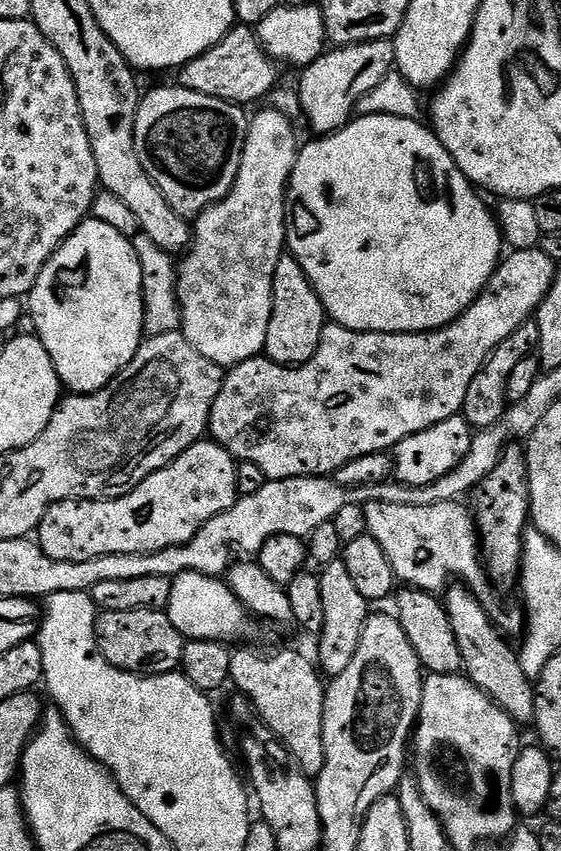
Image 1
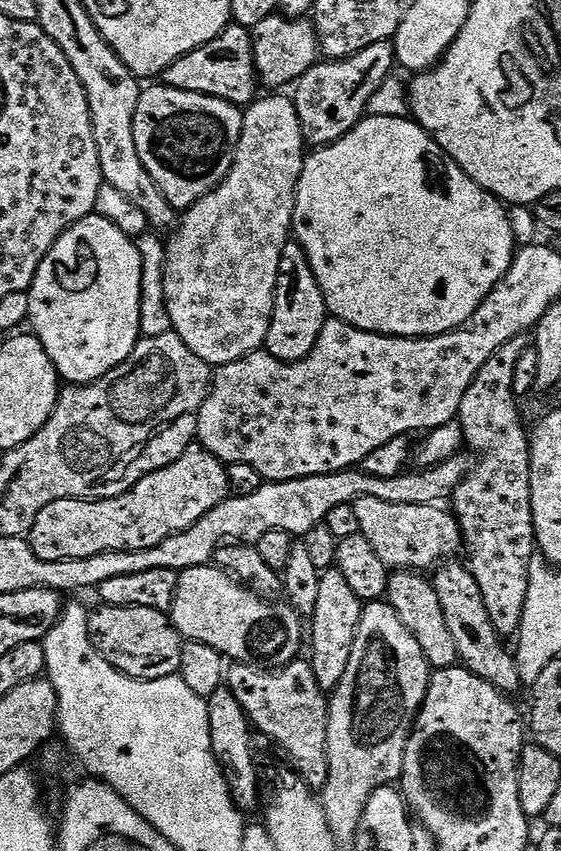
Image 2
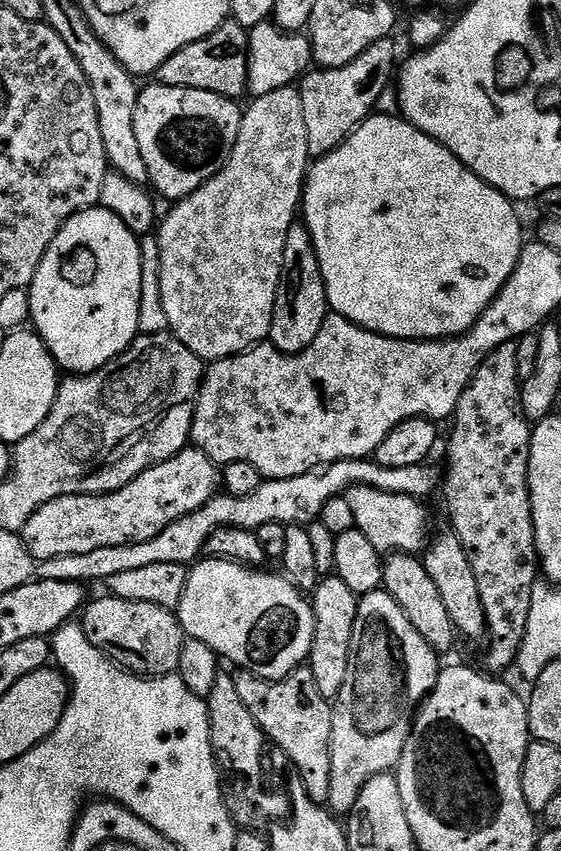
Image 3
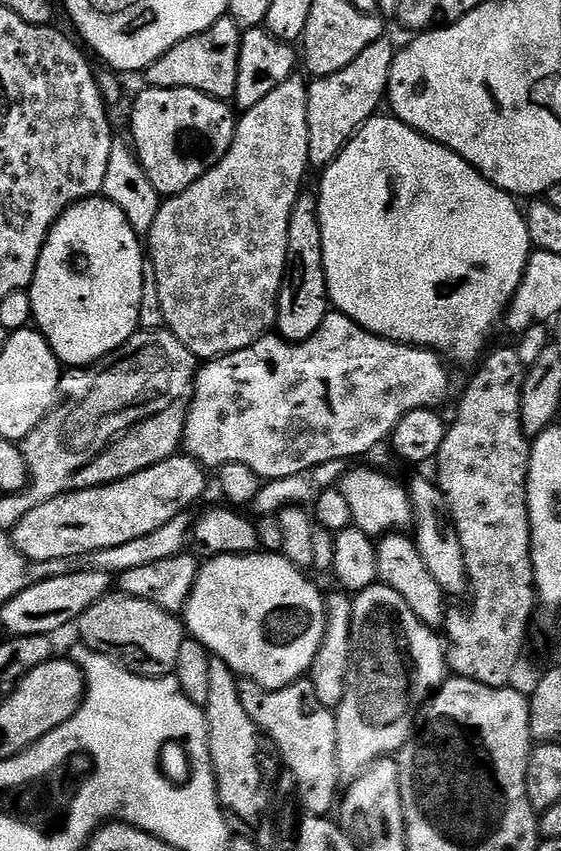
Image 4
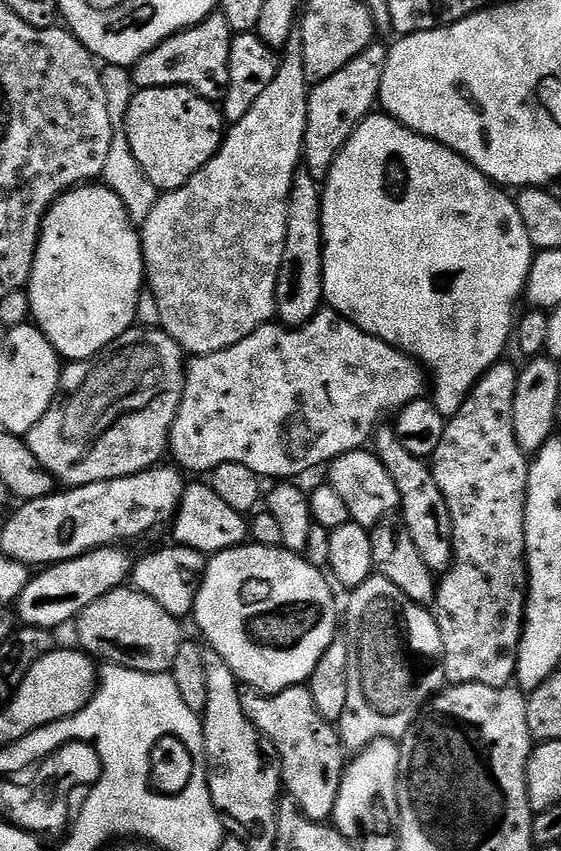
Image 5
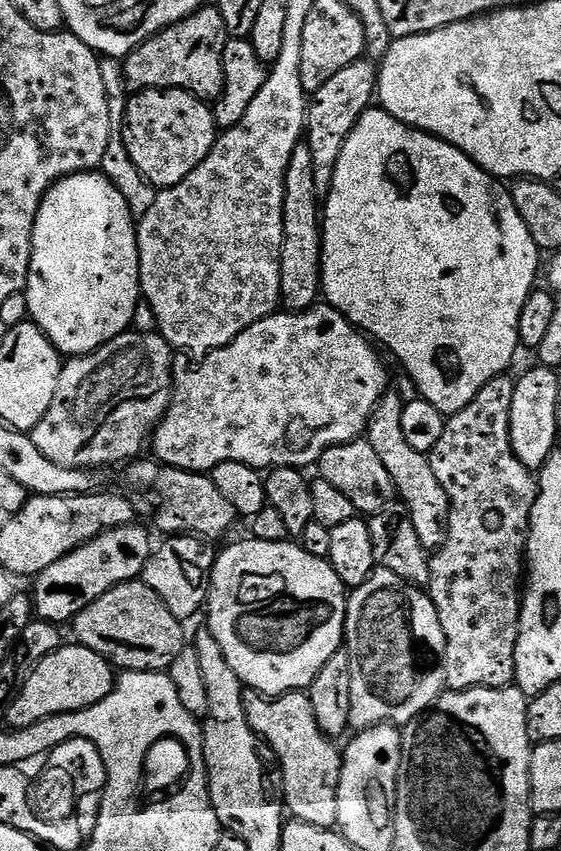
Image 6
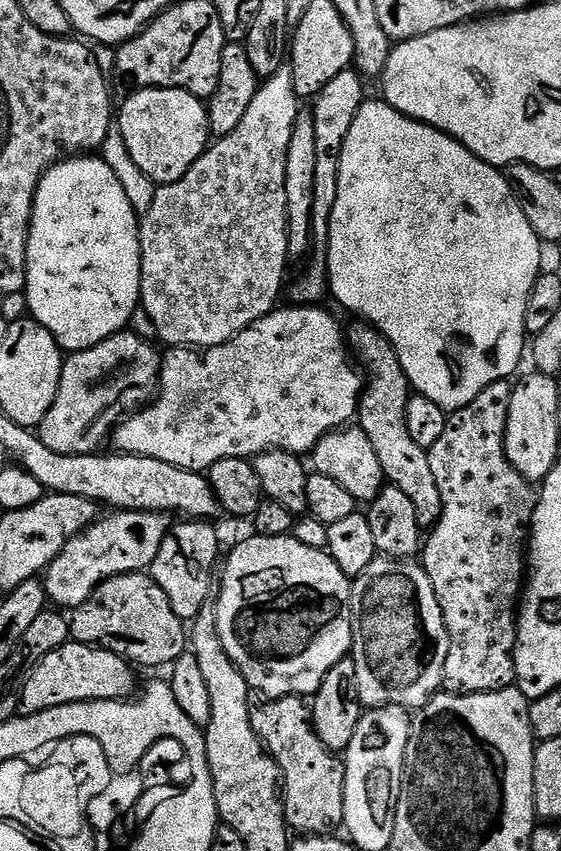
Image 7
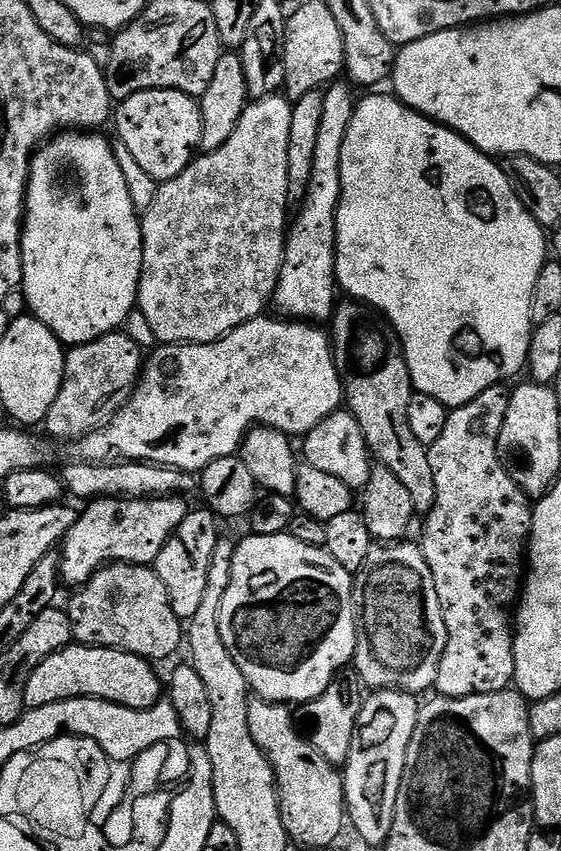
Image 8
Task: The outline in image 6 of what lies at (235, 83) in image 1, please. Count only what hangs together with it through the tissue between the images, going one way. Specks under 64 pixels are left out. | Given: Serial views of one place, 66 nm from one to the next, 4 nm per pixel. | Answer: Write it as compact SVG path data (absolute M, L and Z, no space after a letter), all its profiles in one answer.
M214 6L200 8L185 20L163 28L146 42L123 57L124 79L132 90L149 88L177 88L199 96L205 102L214 102L224 89L222 50L229 39L222 14Z

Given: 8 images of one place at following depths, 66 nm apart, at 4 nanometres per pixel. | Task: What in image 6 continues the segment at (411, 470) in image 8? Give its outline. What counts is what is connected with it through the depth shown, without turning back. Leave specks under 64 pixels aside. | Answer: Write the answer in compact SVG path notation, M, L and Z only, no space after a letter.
M395 390L385 392L372 411L372 417L368 419L366 439L370 446L374 446L374 454L378 454L382 466L386 466L386 474L390 474L394 482L399 503L410 510L410 522L414 522L418 542L422 542L426 549L435 550L441 548L448 537L450 498L438 483L428 456L412 449L410 442L406 442L406 434L402 430L402 410L405 403L405 397L400 397Z

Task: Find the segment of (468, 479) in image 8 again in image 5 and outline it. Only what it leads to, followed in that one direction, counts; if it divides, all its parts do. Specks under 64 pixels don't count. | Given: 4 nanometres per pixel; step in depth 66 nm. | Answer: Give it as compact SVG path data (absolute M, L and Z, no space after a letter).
M501 362L486 370L482 378L470 390L466 402L460 408L457 416L451 417L445 423L442 442L438 442L438 450L430 458L430 467L434 482L438 482L438 490L446 498L450 506L452 519L452 564L447 572L439 577L436 586L436 599L434 601L434 615L436 625L442 634L444 647L444 678L449 685L481 684L491 688L506 688L515 681L516 663L520 653L520 639L524 633L524 609L528 607L528 561L524 555L524 523L526 522L526 502L528 501L528 466L529 457L518 446L518 438L514 434L514 394L518 390L520 373L517 365Z

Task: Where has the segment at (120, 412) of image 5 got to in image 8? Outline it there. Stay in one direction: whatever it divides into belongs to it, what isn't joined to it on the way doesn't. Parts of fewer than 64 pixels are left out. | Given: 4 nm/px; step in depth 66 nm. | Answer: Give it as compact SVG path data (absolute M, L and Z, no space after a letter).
M117 330L98 338L89 344L77 344L64 357L64 381L58 390L58 398L54 398L50 410L46 414L42 428L56 440L64 440L67 436L79 438L90 432L97 432L104 424L114 418L114 414L132 396L132 391L140 383L140 373L144 367L145 357L142 350L123 331Z

